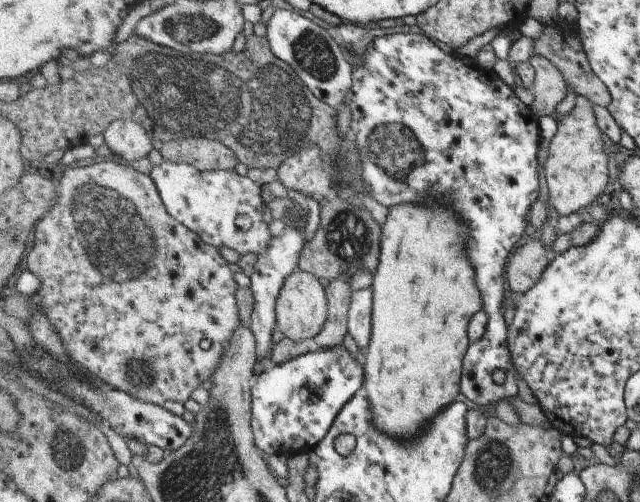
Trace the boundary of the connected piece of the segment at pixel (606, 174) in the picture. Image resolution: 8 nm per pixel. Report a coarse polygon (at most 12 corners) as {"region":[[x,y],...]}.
{"region":[[578,95],[545,163],[548,201],[584,213],[610,183],[596,105]]}

